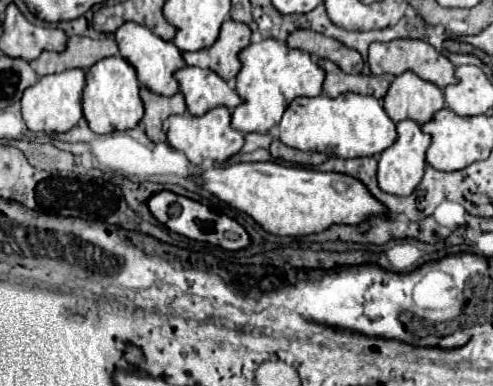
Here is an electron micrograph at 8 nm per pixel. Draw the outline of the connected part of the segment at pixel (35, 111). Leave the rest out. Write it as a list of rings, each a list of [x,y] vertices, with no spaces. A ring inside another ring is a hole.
[[[65,70],[59,74],[43,76],[35,86],[27,88],[21,98],[23,108],[23,120],[31,132],[47,132],[47,134],[61,134],[69,132],[83,120],[83,98],[85,88],[85,70]]]

